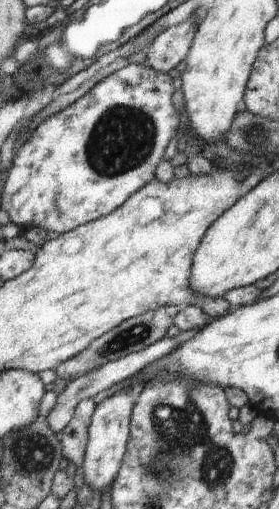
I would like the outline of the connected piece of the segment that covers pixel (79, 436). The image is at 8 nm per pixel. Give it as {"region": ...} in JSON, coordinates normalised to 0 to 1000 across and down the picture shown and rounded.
{"region":[[[333,782],[287,788],[262,807],[251,831],[204,855],[219,870],[219,892],[272,921],[297,917],[319,835],[344,798]]]}

